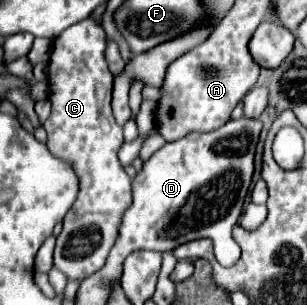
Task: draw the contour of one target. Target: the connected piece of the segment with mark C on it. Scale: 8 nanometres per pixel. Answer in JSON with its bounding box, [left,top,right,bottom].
[44,19,130,281]

